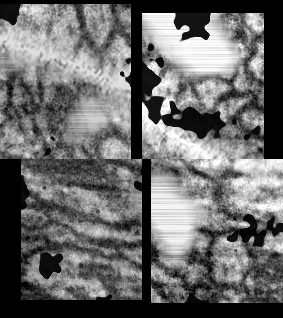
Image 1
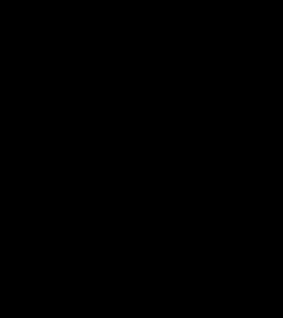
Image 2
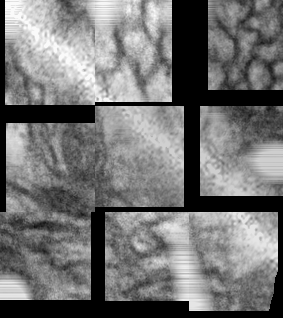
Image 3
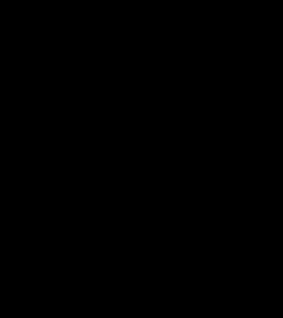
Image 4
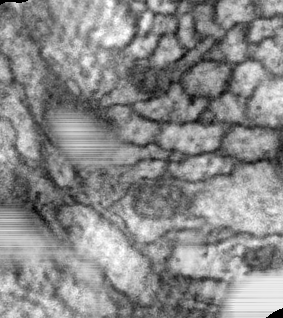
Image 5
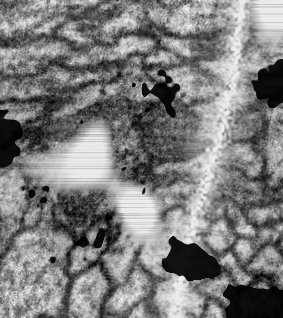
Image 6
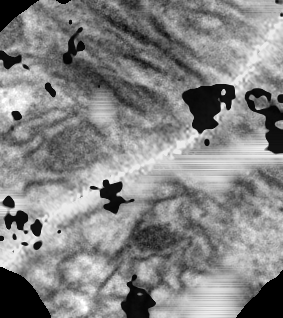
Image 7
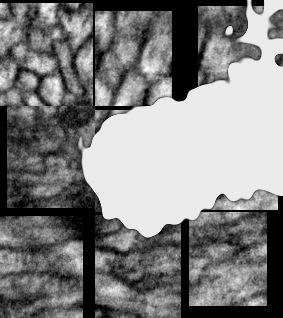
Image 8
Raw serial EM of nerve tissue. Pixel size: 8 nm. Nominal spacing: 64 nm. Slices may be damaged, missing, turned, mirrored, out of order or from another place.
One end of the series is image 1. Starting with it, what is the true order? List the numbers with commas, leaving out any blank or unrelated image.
1, 7, 6, 3, 8, 5

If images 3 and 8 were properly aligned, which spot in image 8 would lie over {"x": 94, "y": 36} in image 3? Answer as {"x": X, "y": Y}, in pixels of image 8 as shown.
{"x": 210, "y": 31}

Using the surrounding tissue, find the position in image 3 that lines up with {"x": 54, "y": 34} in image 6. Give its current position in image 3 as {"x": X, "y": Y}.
{"x": 25, "y": 256}

